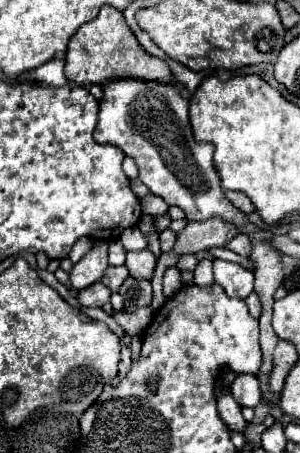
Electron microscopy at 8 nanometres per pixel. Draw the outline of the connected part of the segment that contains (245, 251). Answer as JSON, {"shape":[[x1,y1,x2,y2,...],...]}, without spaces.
{"shape":[[237,234,237,236,229,242,227,248,233,250,235,254,239,254,239,256,249,256,249,252,251,252,251,242,249,242,249,238,245,238,245,234]]}

